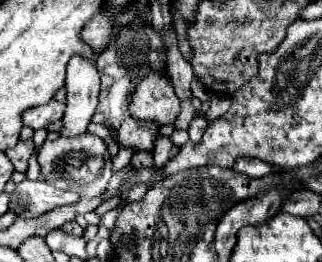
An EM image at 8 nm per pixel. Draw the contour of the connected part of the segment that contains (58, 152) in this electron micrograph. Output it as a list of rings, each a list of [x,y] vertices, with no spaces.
[[[90,133],[80,137],[58,137],[56,141],[44,141],[36,149],[36,159],[40,163],[42,177],[62,191],[76,191],[80,195],[98,195],[106,191],[112,177],[112,157],[106,151],[106,143]]]

